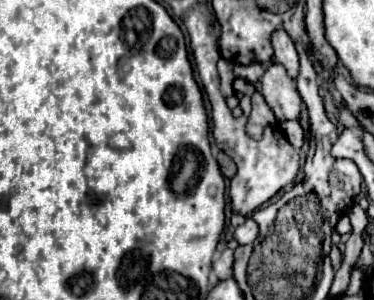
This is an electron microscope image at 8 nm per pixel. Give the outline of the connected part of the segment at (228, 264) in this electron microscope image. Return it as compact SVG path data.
M224 249L220 259L214 263L214 273L218 275L220 281L224 279L232 279L232 265L234 265L234 251L232 249Z

